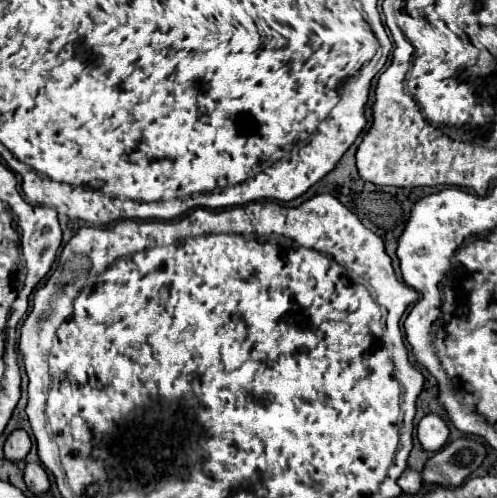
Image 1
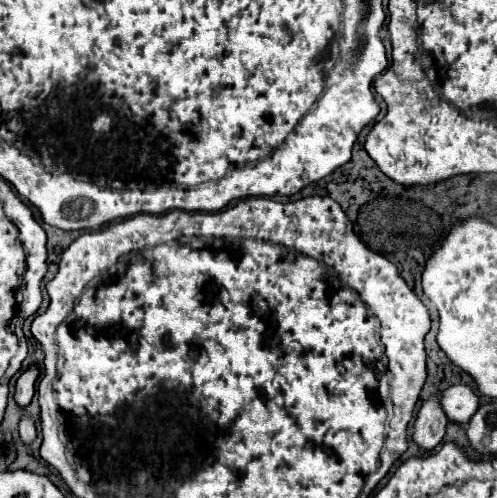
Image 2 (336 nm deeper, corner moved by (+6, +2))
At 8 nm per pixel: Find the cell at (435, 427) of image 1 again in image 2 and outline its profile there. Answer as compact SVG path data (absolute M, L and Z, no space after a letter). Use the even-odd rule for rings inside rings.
M452 385L444 391L442 407L450 421L466 425L480 407L480 397L468 385Z

